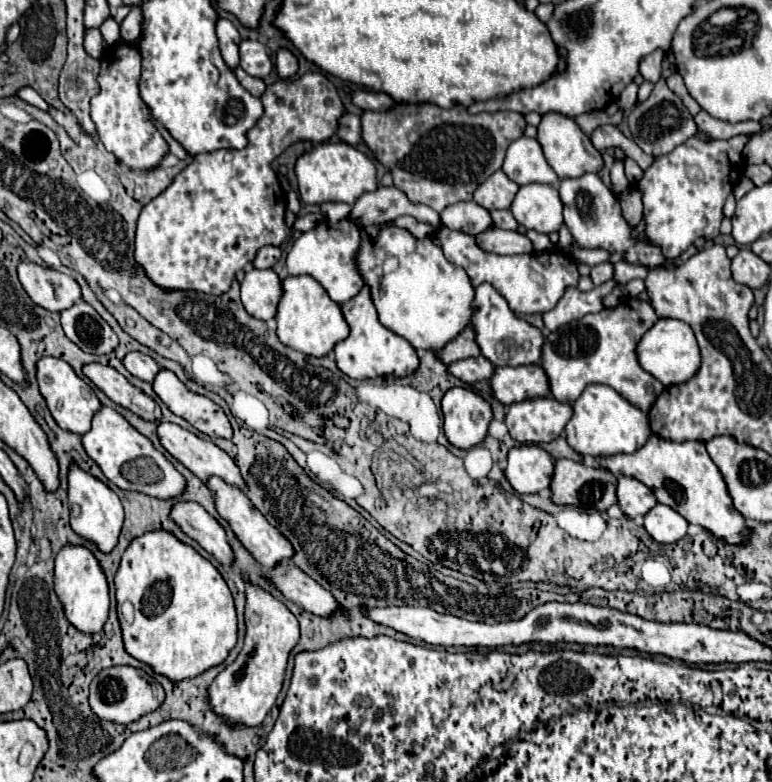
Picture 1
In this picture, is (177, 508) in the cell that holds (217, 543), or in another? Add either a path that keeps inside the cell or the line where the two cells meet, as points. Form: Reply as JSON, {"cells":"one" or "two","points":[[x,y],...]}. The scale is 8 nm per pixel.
{"cells":"one","points":[[218,539]]}

